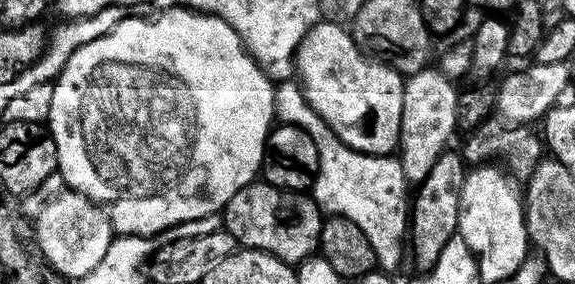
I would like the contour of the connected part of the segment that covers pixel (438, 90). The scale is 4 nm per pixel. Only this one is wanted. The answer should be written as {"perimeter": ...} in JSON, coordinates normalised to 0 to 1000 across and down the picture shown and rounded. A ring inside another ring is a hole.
{"perimeter":[[[753,232],[734,239],[704,282],[694,560],[704,630],[713,651],[730,655],[744,634],[757,570],[776,532],[779,507],[774,504],[791,468],[798,324],[788,313],[786,292],[790,285],[779,264]]]}

